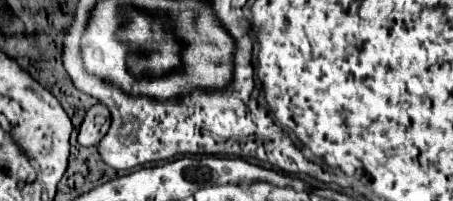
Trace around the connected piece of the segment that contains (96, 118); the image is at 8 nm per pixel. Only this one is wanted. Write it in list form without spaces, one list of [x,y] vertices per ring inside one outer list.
[[[94,105],[84,121],[82,121],[82,127],[80,127],[80,133],[78,133],[78,143],[82,147],[92,147],[92,145],[98,145],[102,141],[102,137],[106,135],[110,127],[110,113],[104,105]]]

